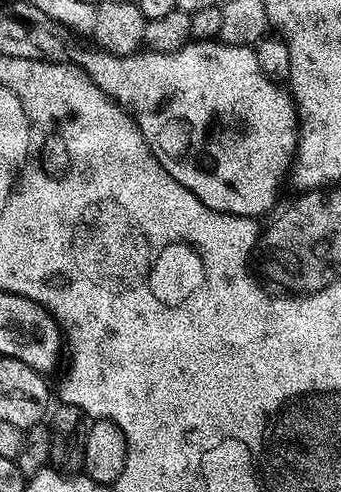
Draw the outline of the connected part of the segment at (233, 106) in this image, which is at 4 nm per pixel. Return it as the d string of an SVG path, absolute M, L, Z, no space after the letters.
M192 41L173 53L157 53L147 51L133 55L110 55L102 49L90 49L83 55L82 66L86 69L91 79L103 92L115 100L128 115L134 118L143 135L143 140L151 146L151 152L157 157L161 166L170 173L185 189L189 189L194 198L200 199L209 209L221 213L233 213L241 217L255 219L263 215L275 203L275 194L279 186L285 183L294 158L295 144L299 140L299 124L295 104L288 92L280 84L273 82L265 73L261 73L261 65L257 65L257 57L251 47L238 47L218 41Z

